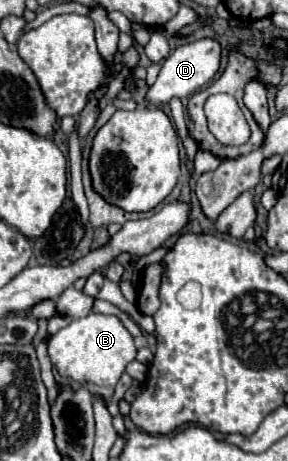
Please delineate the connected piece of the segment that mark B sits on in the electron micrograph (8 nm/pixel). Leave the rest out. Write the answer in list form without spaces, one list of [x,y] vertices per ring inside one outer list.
[[[89,313],[81,319],[73,319],[49,339],[47,347],[55,379],[61,379],[61,383],[73,383],[73,387],[89,387],[91,393],[97,393],[103,399],[113,395],[127,363],[131,363],[137,355],[133,335],[125,329],[121,319],[117,315],[103,313]]]

